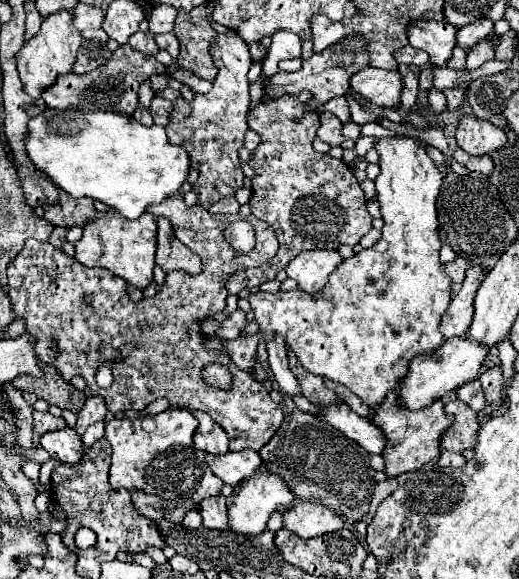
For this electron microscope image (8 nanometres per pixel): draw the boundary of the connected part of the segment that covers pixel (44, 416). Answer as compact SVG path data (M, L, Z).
M34 412L34 438L32 438L32 444L38 446L40 444L40 436L44 432L62 430L62 428L66 428L64 418L56 418L50 412Z

